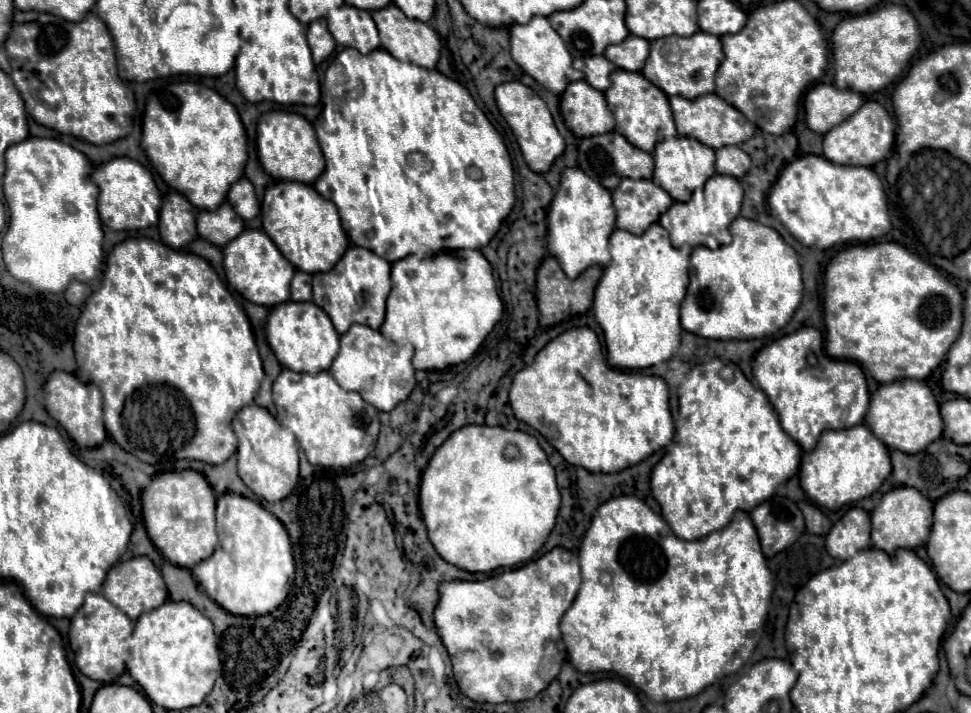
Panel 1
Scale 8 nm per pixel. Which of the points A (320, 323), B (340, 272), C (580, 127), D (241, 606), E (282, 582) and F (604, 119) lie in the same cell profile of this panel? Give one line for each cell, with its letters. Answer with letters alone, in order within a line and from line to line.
A
B
C F
D E

